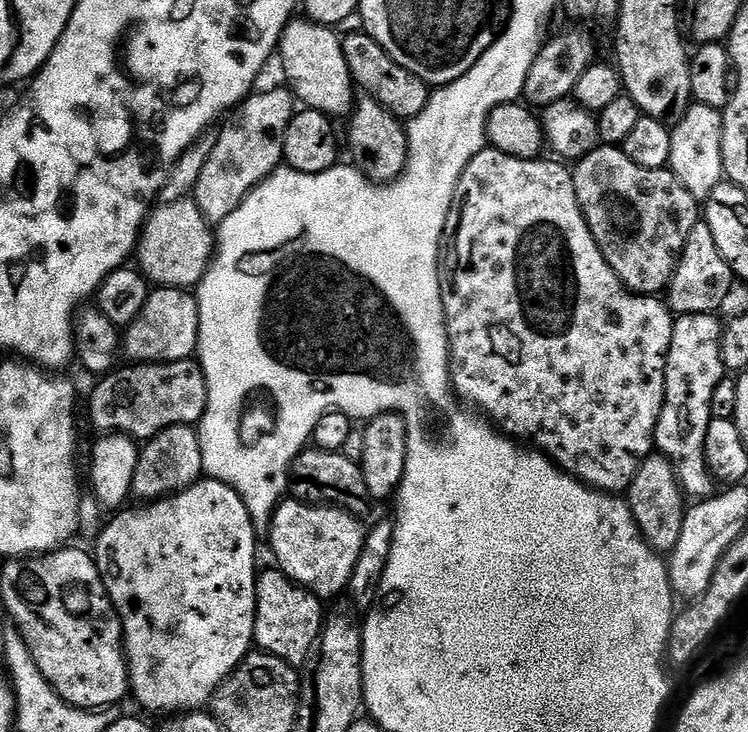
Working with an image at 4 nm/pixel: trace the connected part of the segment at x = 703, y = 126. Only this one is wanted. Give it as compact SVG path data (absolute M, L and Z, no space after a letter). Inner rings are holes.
M693 103L688 112L672 128L672 145L668 159L672 173L704 202L725 179L724 170L724 118L721 109Z

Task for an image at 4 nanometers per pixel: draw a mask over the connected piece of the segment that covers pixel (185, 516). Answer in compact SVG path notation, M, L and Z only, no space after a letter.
M201 478L194 484L189 484L177 491L175 494L169 495L167 498L161 498L159 500L153 500L145 503L143 506L136 506L140 508L132 508L133 506L125 507L123 510L117 511L116 516L112 521L105 523L101 527L99 536L95 537L94 544L96 544L96 552L94 551L94 559L98 570L100 571L100 577L102 582L106 586L108 591L108 597L112 599L112 604L116 607L116 614L120 618L120 626L122 629L122 651L128 662L128 682L130 685L131 699L136 699L142 707L148 712L180 712L179 714L187 714L193 710L200 710L205 707L215 697L221 684L227 681L228 677L236 671L237 666L244 661L245 656L249 652L253 651L254 644L251 639L244 640L247 636L250 636L250 586L255 585L258 579L258 567L256 568L256 535L258 535L258 529L252 519L252 515L246 510L246 502L236 489L230 485L225 484L224 481L215 478Z

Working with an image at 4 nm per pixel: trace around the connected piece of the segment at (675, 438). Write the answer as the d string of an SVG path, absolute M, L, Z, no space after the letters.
M711 312L675 317L664 371L664 405L656 423L655 451L671 462L685 497L696 502L714 492L714 477L706 463L706 430L713 419L710 398L714 398L714 386L726 376L720 349L724 337L720 318Z

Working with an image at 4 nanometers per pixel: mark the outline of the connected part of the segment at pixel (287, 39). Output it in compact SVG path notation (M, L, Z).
M307 18L289 20L287 28L280 37L278 60L284 63L284 76L287 87L294 93L297 101L301 100L304 108L313 108L329 118L347 117L354 108L354 81L352 72L344 57L341 37L335 36L331 27L313 24Z

